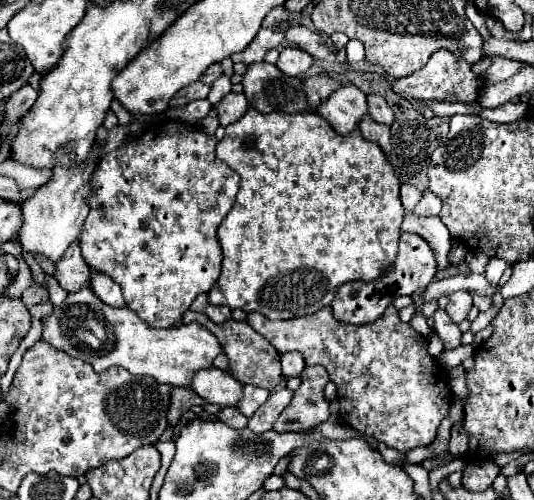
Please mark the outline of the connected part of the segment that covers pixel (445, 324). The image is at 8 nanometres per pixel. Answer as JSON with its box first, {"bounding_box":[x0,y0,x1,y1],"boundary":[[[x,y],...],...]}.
{"bounding_box":[433,309,461,349],"boundary":[[[437,309],[433,313],[435,319],[435,333],[439,335],[439,339],[443,341],[445,349],[455,349],[461,345],[461,331],[459,327],[449,319],[449,315],[443,309]]]}

